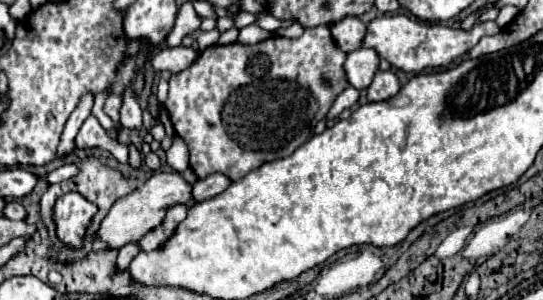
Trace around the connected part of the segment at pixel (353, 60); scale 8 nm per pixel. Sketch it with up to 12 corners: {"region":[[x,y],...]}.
{"region":[[362,47],[348,53],[344,69],[350,85],[366,89],[380,57]]}

